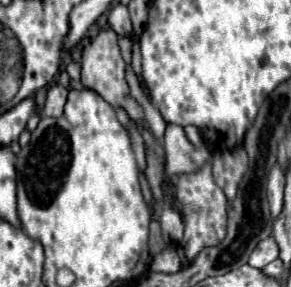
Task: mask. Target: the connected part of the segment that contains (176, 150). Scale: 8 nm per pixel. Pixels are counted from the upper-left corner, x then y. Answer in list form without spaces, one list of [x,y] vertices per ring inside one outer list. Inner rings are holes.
[[[168,125],[166,135],[164,135],[164,147],[166,147],[166,173],[172,175],[180,175],[180,173],[194,173],[196,169],[200,169],[200,165],[204,165],[204,161],[210,159],[208,149],[196,147],[192,145],[186,135],[184,129],[178,125]]]

